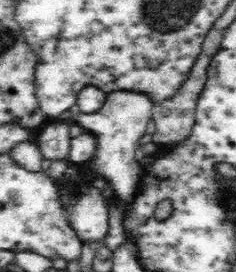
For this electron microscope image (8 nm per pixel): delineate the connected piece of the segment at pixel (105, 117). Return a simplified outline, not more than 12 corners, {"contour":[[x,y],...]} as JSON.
{"contour":[[114,90],[76,121],[97,141],[87,167],[125,202],[156,100]]}

